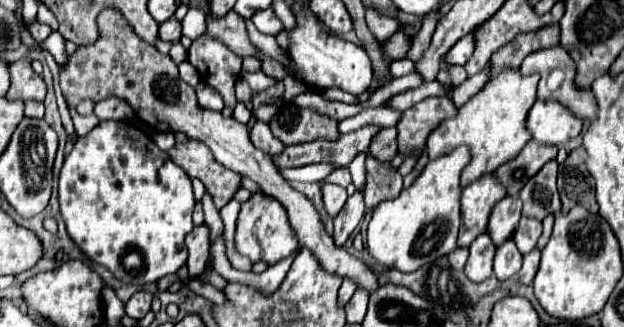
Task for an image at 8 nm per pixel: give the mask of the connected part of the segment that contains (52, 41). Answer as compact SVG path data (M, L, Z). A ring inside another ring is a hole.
M51 32L50 36L46 38L46 42L40 44L40 48L46 50L46 52L50 52L50 54L54 56L58 68L62 70L62 66L64 66L66 60L68 60L68 52L66 52L66 42L64 42L64 38L62 38L58 32Z

